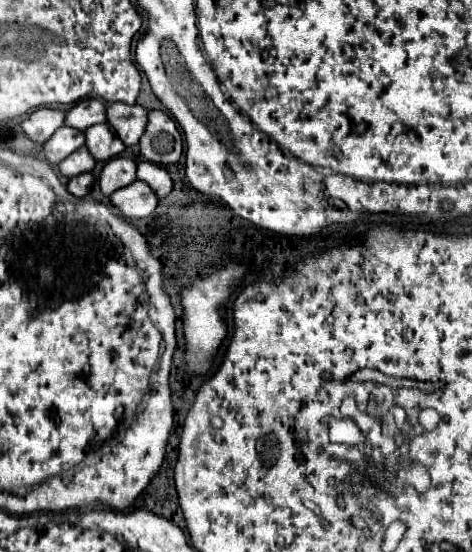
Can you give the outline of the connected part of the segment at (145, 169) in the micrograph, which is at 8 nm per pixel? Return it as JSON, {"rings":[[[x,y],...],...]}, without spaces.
{"rings":[[[141,161],[137,165],[137,179],[145,181],[157,193],[159,199],[167,197],[171,193],[171,189],[173,189],[173,181],[171,181],[169,173],[165,171],[165,167],[153,165],[149,161]]]}

